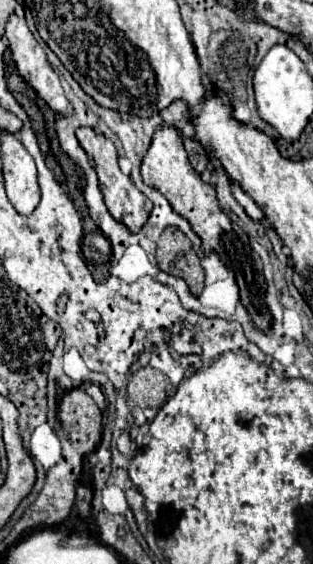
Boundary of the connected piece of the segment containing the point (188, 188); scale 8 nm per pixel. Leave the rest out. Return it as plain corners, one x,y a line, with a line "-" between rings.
163,123
153,133
151,145
149,145
149,149
147,149
145,157
143,157
143,163
141,163
141,177
143,177
145,185
157,187
169,199
173,211
177,211
179,215
183,215
191,223
193,231
203,241
203,253
205,255
217,253
227,263
227,267
235,273
239,293
241,293
241,301
247,307
247,311
253,317
259,317
259,315
267,317
269,309
263,303
267,287
265,287
265,281
263,281
261,259
255,253
255,275
253,275
253,249
249,245
247,235
243,233
243,229
241,231
235,229
231,219
221,211
215,189
209,183
205,183
199,177
199,173
191,167
191,163
187,159
187,151
183,149
181,131
175,125

